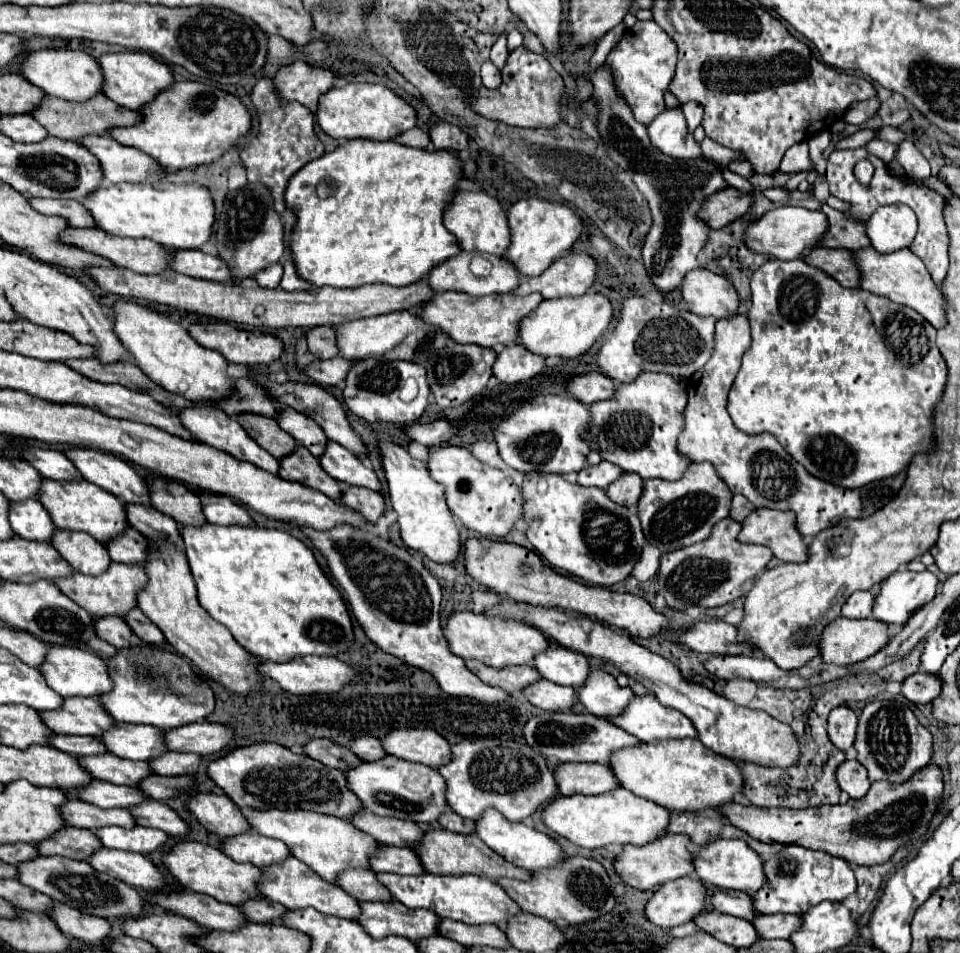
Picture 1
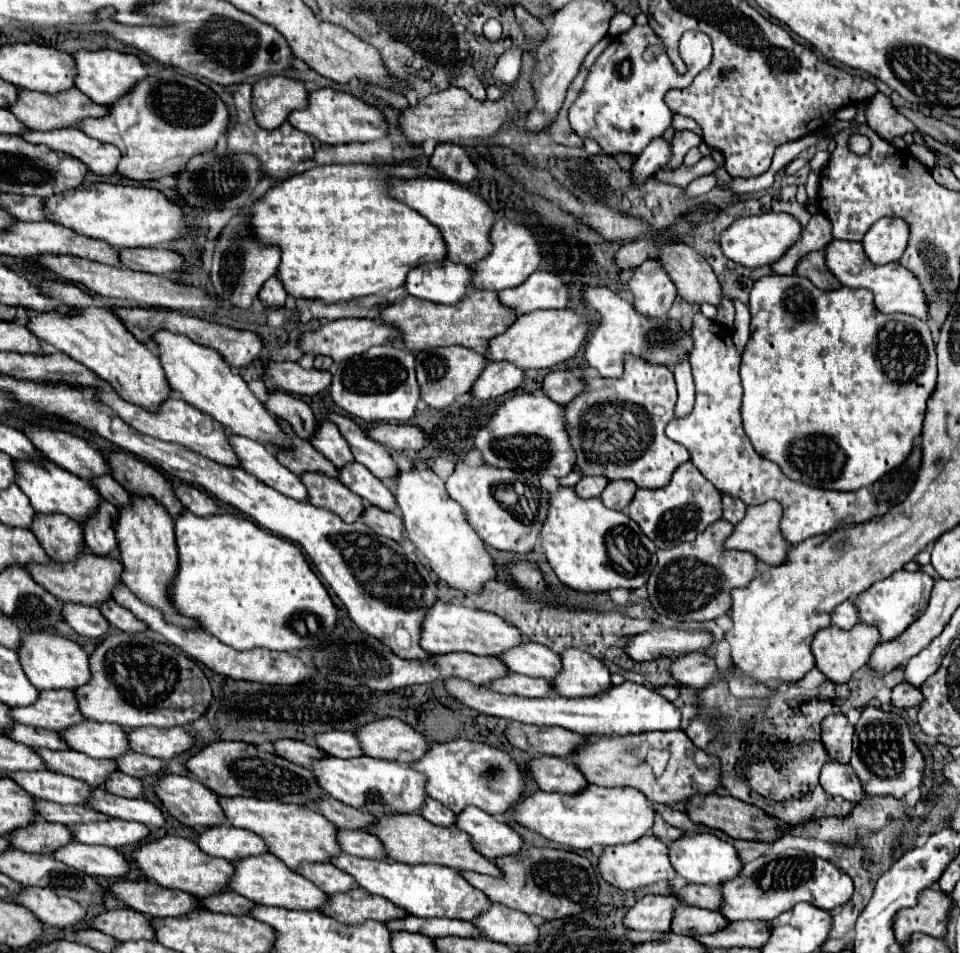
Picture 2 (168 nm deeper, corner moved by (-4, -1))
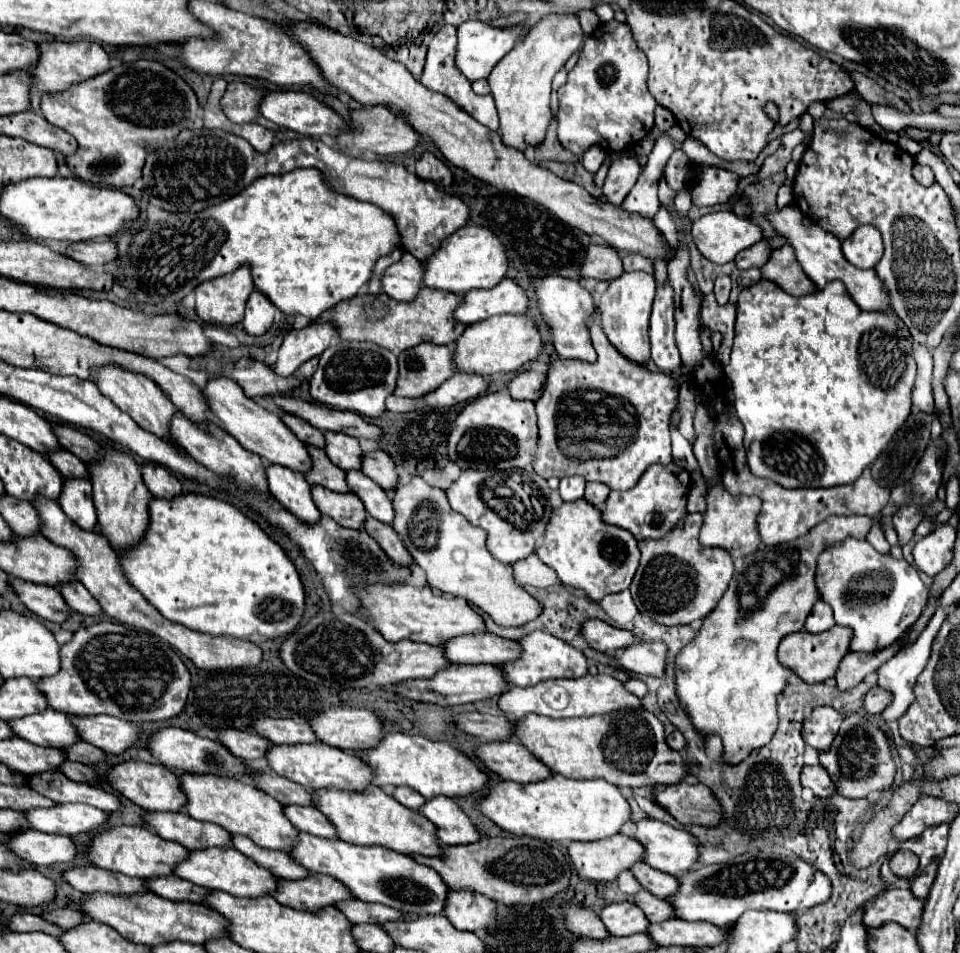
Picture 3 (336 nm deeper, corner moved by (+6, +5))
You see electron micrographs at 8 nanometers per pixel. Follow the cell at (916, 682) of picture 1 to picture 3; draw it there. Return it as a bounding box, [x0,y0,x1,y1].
[863,686,891,716]

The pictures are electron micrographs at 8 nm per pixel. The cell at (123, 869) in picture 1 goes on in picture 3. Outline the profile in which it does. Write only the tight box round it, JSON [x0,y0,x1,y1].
[9,830,77,866]

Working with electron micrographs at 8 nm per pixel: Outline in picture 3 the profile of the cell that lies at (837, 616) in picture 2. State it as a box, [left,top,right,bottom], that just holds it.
[803,602,833,634]

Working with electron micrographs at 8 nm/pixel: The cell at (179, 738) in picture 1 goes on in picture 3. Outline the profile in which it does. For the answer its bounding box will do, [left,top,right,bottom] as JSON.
[69,716,139,754]

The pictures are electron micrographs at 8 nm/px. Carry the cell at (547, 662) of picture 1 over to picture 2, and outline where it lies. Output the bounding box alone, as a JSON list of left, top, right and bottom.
[499,642,561,680]

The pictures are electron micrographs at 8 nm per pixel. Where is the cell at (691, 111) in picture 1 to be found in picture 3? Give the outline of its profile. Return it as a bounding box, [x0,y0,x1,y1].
[621,134,673,218]

